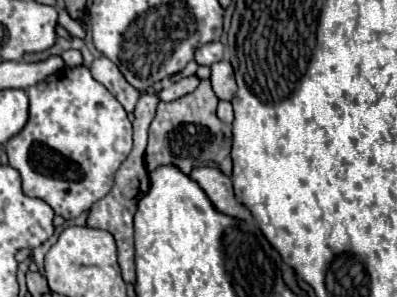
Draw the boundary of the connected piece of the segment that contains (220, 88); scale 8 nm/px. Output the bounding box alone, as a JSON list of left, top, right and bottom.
[211,61,237,101]

